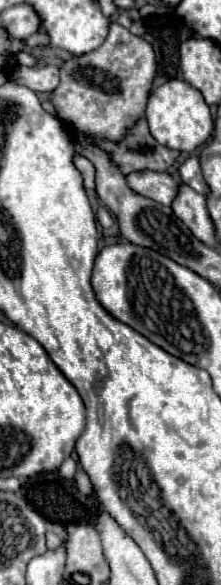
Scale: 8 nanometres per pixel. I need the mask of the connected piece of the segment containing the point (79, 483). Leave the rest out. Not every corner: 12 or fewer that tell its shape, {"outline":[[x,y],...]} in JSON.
{"outline":[[80,468],[75,484],[81,493],[93,496],[90,479]]}

